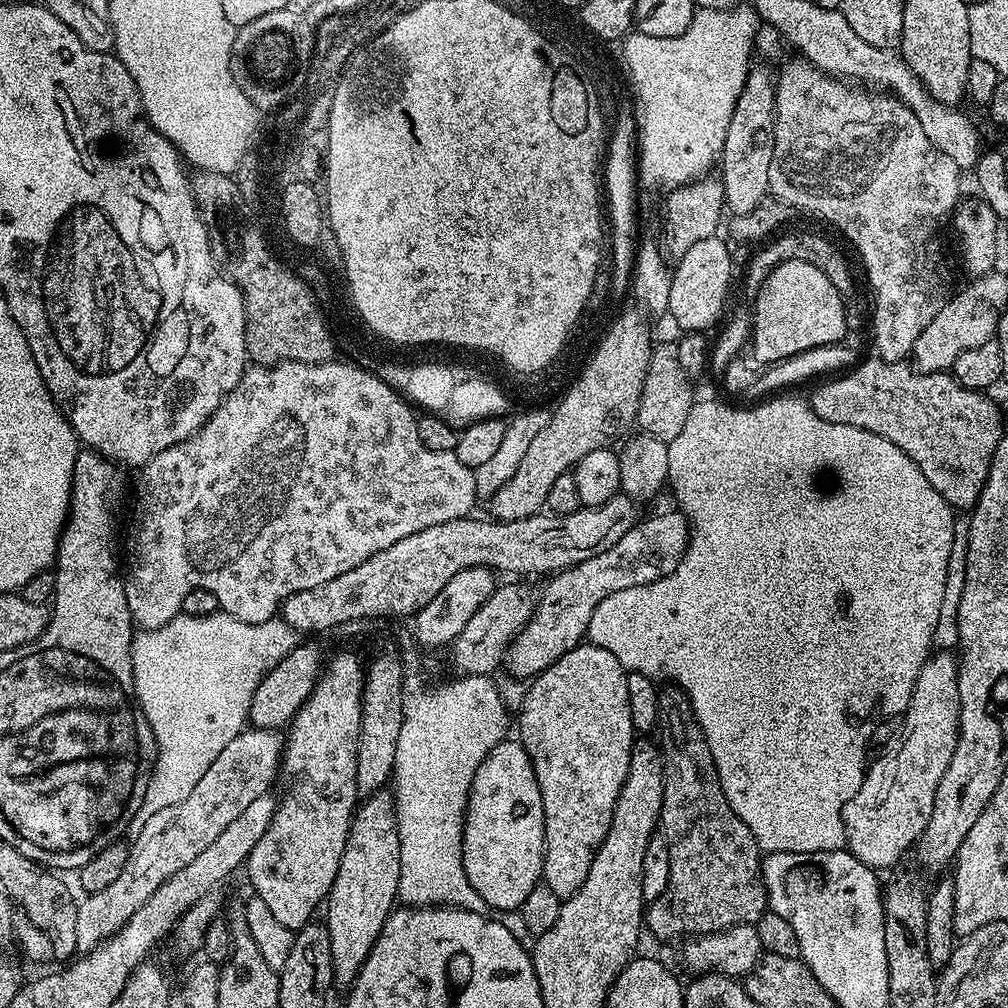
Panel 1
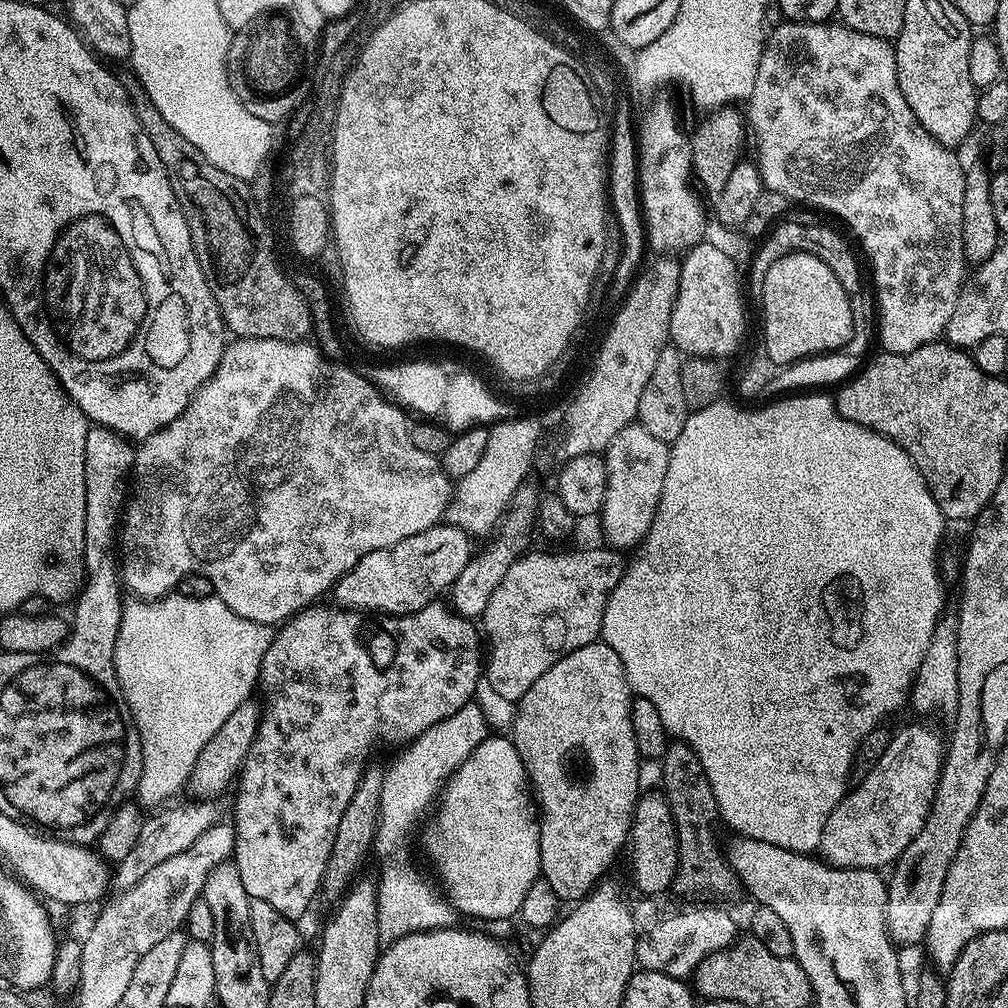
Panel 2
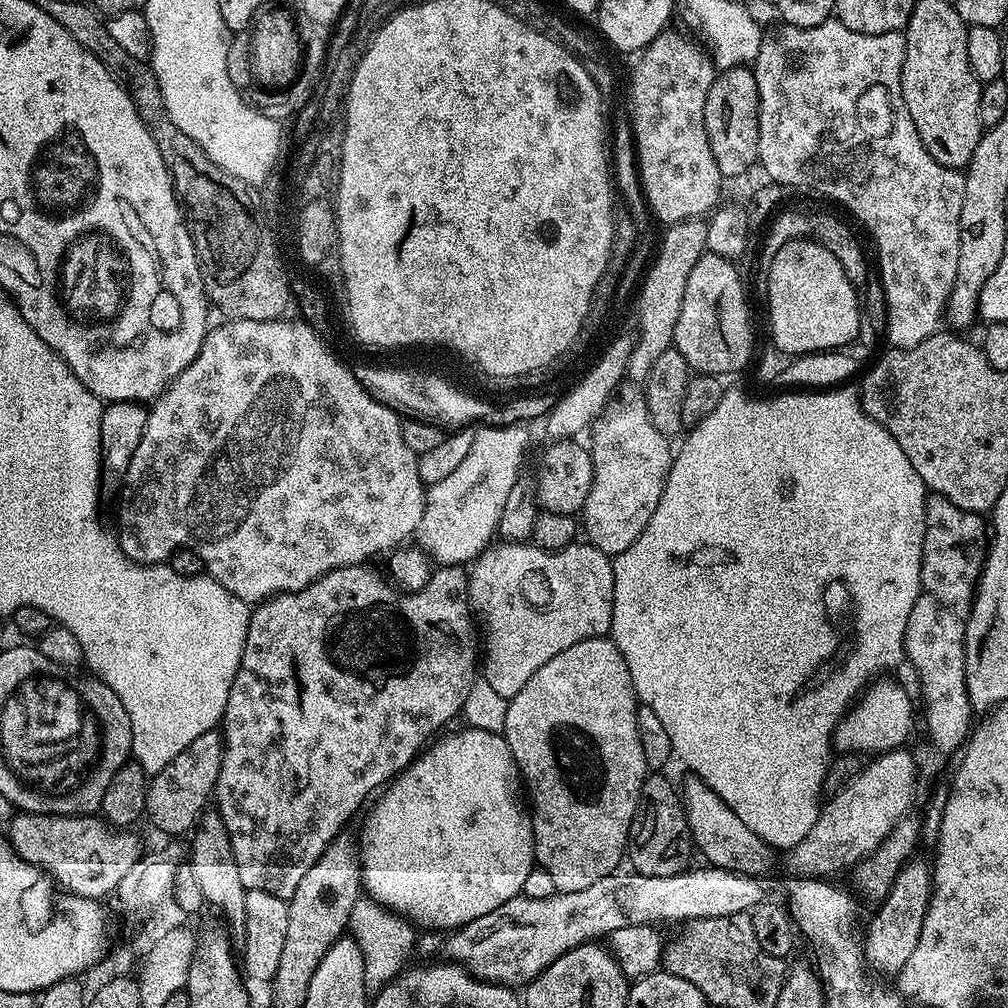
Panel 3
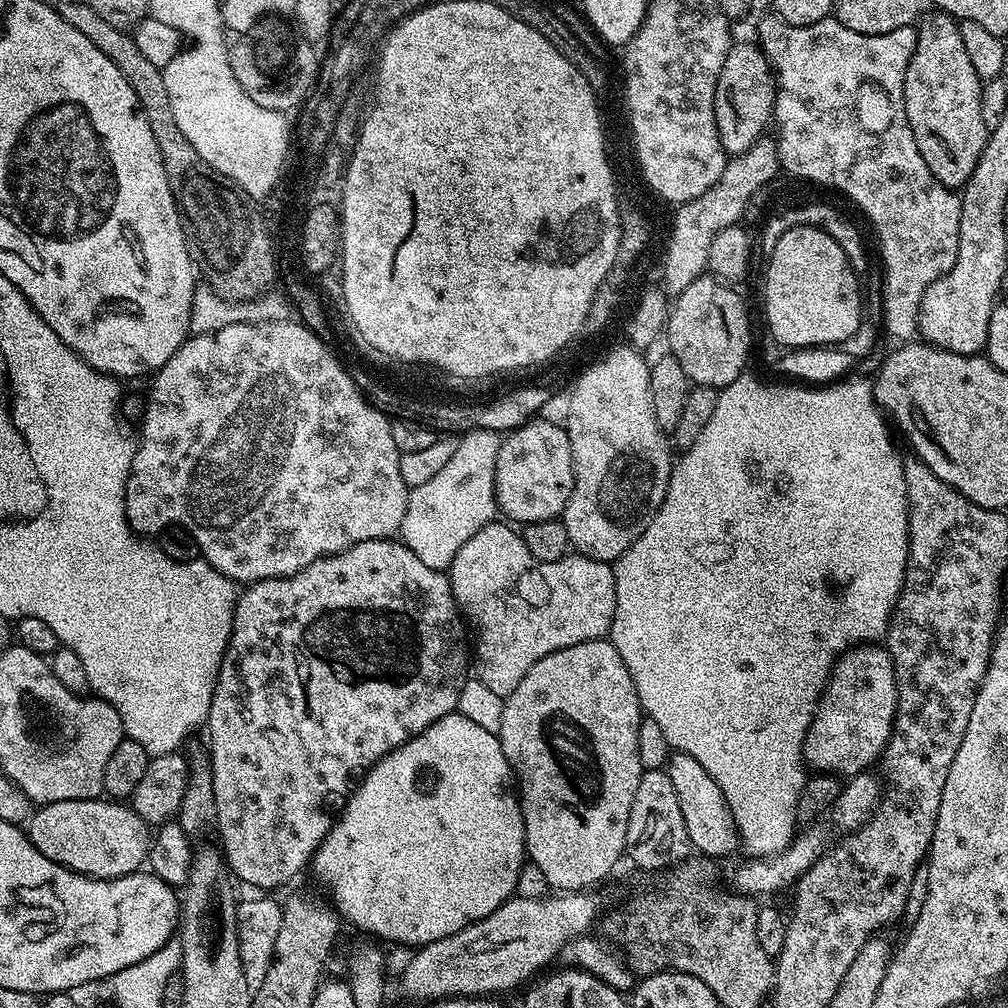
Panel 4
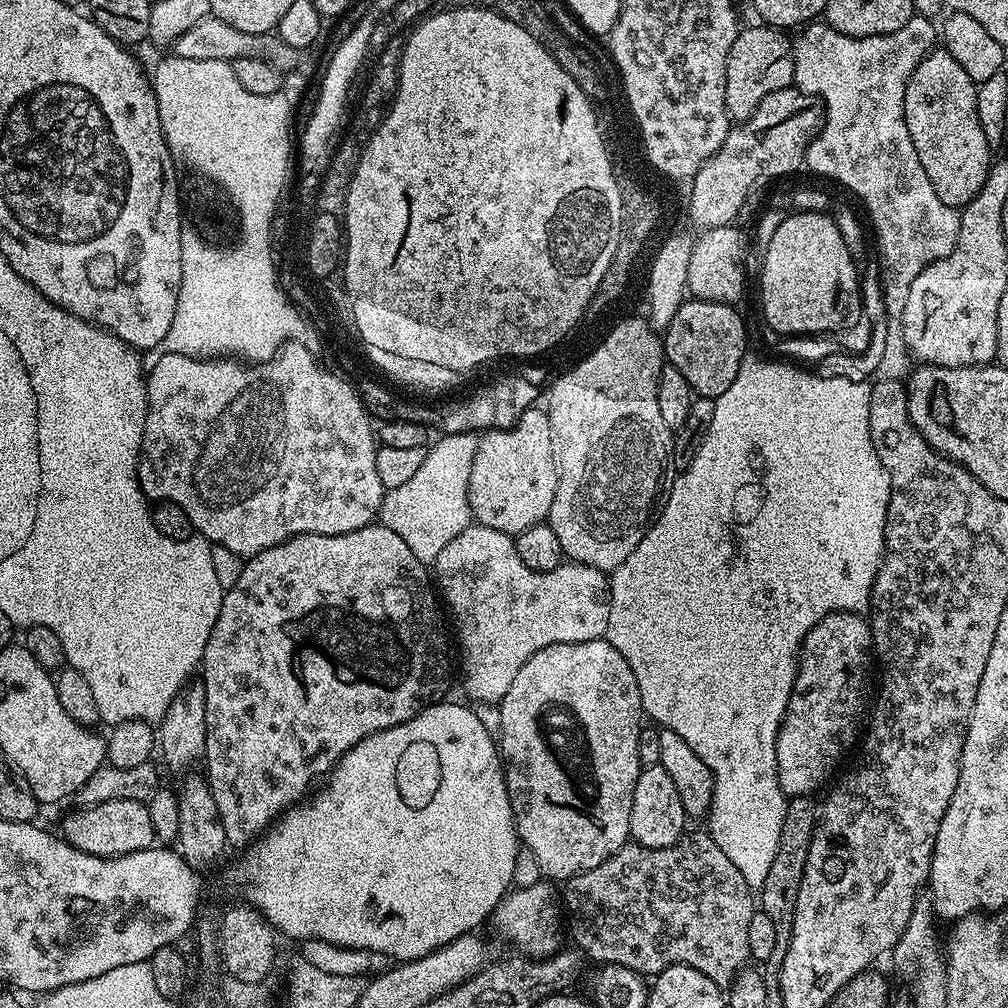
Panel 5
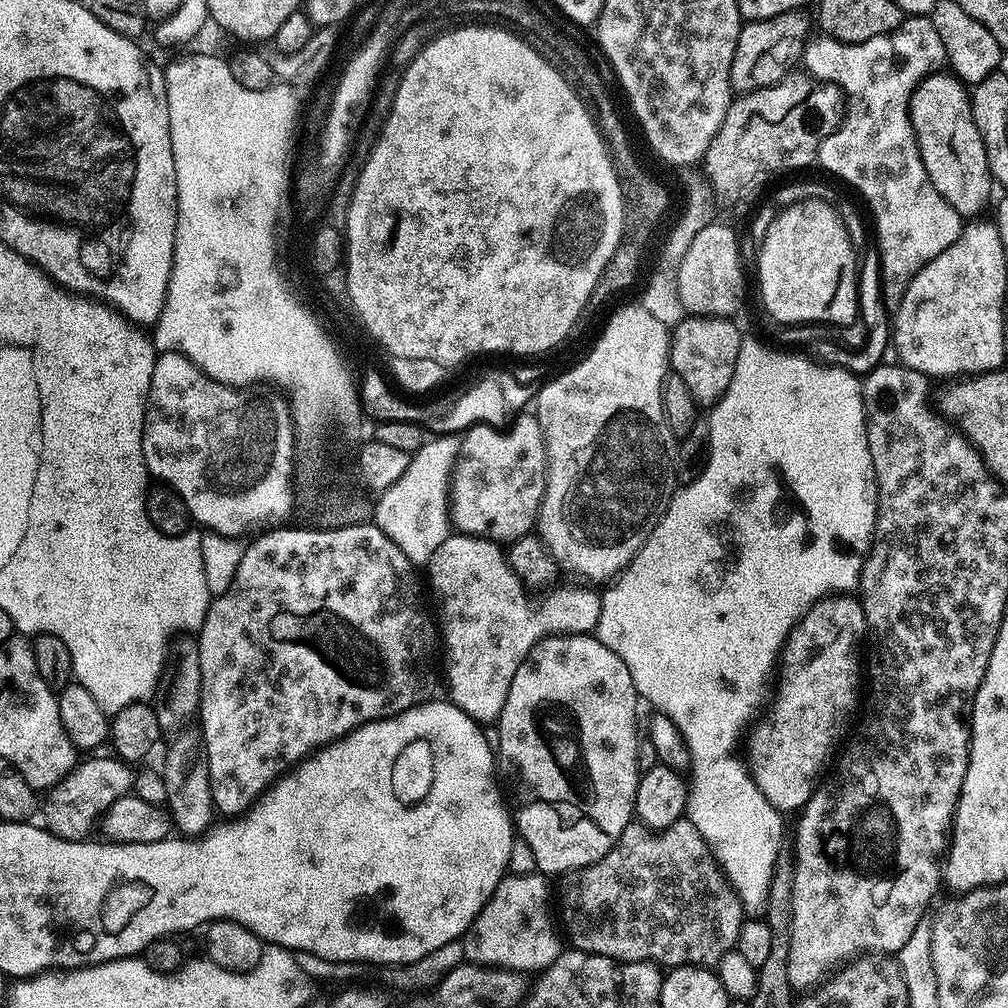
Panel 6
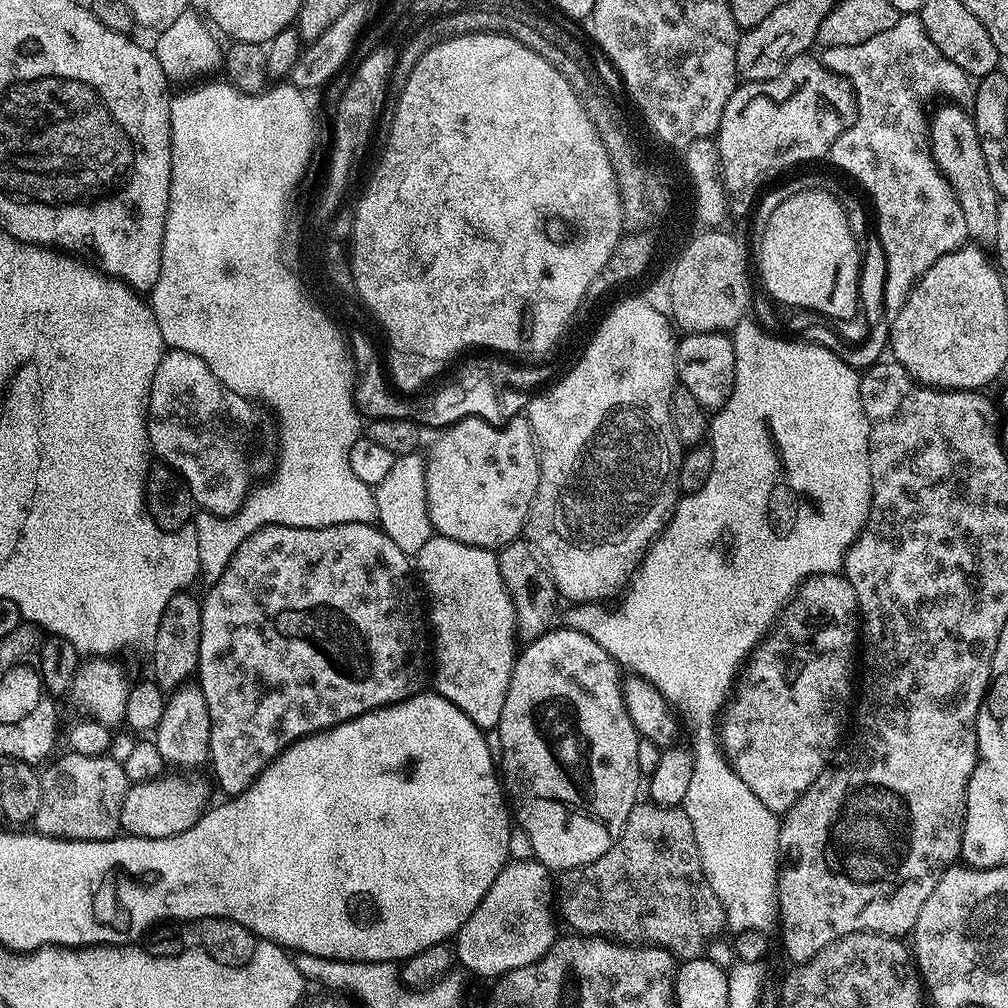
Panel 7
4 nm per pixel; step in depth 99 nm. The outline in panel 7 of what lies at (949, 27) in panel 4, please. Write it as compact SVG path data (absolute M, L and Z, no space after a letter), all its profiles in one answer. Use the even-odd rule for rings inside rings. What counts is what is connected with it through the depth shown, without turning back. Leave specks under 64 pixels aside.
M944 106L948 108L940 109L930 120L930 151L932 160L940 167L940 172L947 177L954 194L958 198L958 206L962 206L962 218L969 226L976 224L988 224L995 226L998 222L998 206L1001 202L999 196L994 190L994 182L990 182L990 170L986 170L986 158L982 158L982 146L978 142L976 133L976 123L972 121L971 115L968 115L958 109L958 106Z

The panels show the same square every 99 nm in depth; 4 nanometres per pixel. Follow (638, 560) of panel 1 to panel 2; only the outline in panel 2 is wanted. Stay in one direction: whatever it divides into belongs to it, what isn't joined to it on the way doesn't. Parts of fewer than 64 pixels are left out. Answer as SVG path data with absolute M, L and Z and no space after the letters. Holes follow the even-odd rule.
M611 547L584 548L581 552L535 552L515 560L506 570L506 578L498 582L498 590L494 590L490 598L490 606L486 606L482 623L486 633L486 684L489 684L504 700L519 702L554 666L554 662L561 660L568 652L578 650L587 644L595 644L602 636L602 618L606 610L606 602L624 577L626 560L619 551Z

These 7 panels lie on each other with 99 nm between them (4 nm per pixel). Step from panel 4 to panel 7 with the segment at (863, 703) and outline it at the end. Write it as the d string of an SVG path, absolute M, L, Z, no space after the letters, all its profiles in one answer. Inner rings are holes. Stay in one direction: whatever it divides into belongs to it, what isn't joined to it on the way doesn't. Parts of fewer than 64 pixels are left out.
M822 572L818 576L809 576L796 589L791 600L785 604L778 619L772 624L770 631L752 649L751 655L743 665L742 671L737 675L734 687L730 692L730 699L722 708L722 715L718 720L718 744L722 749L722 755L727 760L729 767L754 790L754 794L771 812L783 814L794 806L794 802L806 791L818 778L823 768L829 767L828 752L836 748L836 739L840 736L840 727L844 724L844 703L852 692L852 655L858 652L858 609L854 586L844 579L843 575L834 572Z

